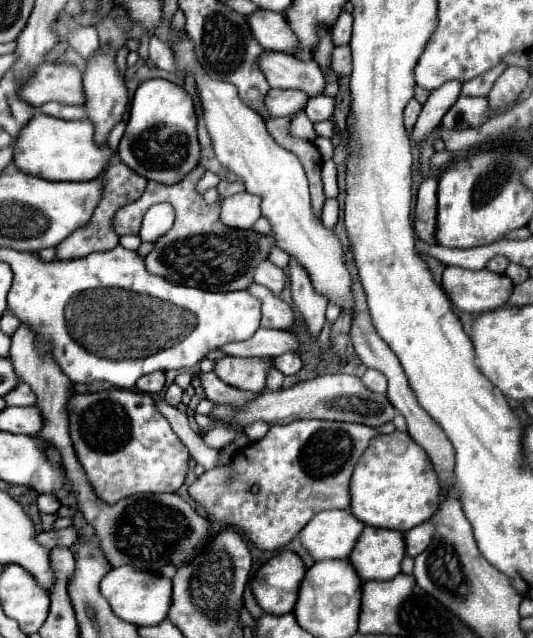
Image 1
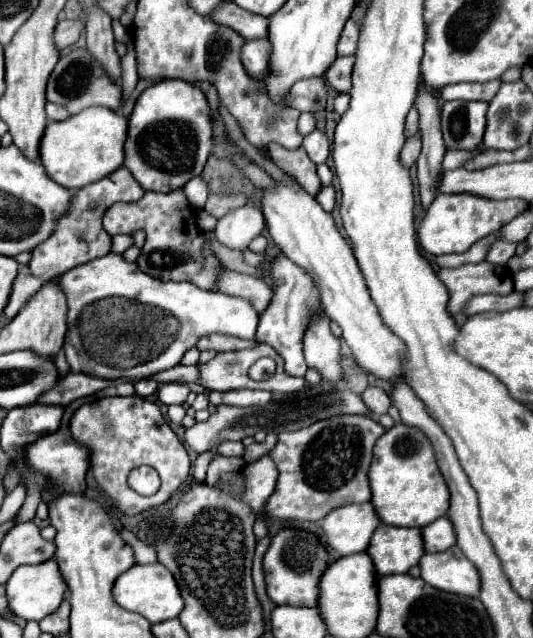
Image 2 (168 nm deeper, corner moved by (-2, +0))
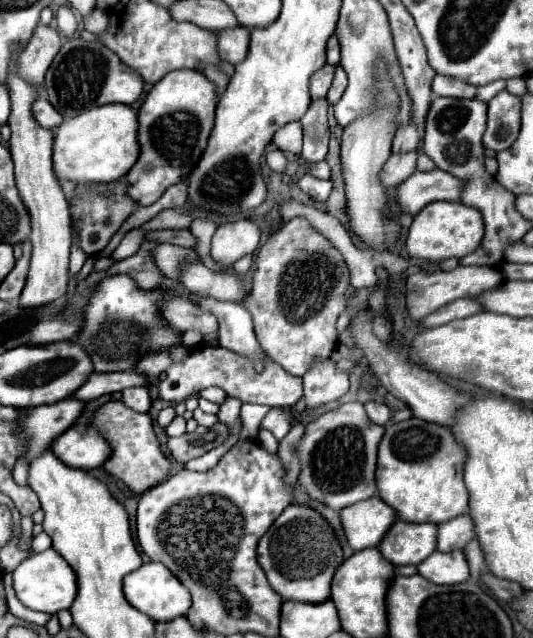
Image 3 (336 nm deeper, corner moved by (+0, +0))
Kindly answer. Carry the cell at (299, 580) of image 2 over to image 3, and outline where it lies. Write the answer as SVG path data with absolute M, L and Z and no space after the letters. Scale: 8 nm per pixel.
M290 504L260 538L258 562L264 568L270 586L284 600L326 602L330 598L332 576L344 562L344 554L332 526L320 512L306 504Z

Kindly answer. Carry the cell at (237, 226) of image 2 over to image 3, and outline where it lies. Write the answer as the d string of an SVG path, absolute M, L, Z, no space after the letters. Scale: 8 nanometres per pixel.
M238 218L218 226L212 238L212 258L216 264L230 270L236 260L252 254L260 242L260 228L254 220Z

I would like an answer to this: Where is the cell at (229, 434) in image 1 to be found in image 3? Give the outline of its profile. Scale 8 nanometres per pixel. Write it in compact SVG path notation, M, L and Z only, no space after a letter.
M245 403L241 407L242 431L240 433L239 441L246 441L256 437L262 419L270 410L266 405L258 405Z

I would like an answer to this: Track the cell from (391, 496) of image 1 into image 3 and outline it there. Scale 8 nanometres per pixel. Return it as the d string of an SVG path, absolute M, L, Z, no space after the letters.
M414 416L390 424L378 450L378 494L406 522L442 524L468 510L468 490L462 480L464 462L466 450L448 426L424 422Z

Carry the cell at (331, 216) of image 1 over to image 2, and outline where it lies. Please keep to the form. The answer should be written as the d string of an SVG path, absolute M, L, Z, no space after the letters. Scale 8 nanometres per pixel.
M324 186L324 188L318 192L316 200L318 200L318 204L330 214L332 208L334 208L334 204L336 204L336 192L334 192L334 188L332 188L332 186Z

